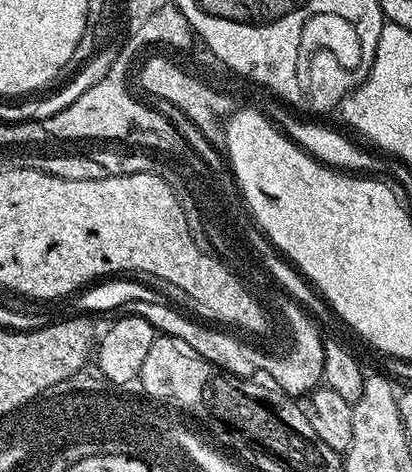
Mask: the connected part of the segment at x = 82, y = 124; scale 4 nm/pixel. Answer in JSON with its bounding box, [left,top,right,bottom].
[48,78,158,141]

